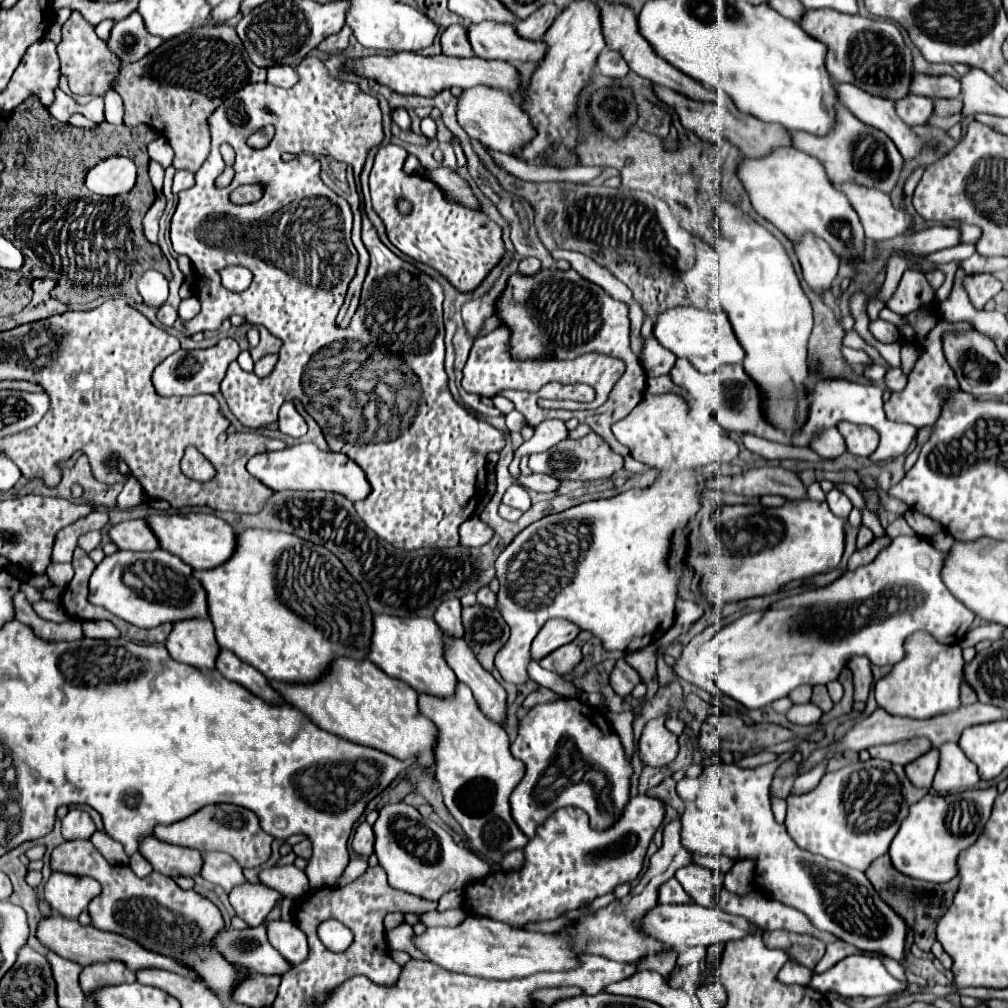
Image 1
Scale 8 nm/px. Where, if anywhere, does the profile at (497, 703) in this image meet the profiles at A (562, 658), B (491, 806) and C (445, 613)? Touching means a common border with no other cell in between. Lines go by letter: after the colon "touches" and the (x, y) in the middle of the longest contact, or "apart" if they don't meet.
A: apart
B: touches (478, 702)
C: touches (452, 636)

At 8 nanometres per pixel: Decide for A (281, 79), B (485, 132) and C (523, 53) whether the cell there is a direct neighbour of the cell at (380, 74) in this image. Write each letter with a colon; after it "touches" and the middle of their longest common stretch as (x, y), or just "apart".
A: apart
B: touches (488, 87)
C: touches (493, 59)

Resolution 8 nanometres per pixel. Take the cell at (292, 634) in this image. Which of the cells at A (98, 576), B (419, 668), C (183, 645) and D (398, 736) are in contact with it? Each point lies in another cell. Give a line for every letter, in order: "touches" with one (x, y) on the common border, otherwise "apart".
A: touches (204, 591)
B: touches (370, 636)
C: touches (214, 631)
D: touches (320, 676)

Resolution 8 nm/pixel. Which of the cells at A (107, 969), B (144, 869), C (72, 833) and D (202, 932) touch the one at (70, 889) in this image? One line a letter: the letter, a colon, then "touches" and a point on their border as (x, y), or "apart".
A: apart
B: apart
C: apart
D: touches (84, 874)

